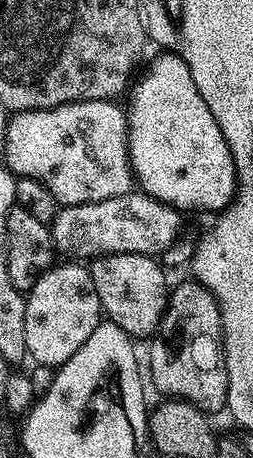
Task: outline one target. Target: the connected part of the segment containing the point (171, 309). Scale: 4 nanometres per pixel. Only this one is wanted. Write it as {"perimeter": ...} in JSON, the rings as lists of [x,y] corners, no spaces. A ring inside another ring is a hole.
{"perimeter":[[[194,279],[183,281],[170,290],[167,310],[163,313],[158,335],[150,338],[151,344],[151,381],[159,393],[167,397],[180,397],[180,402],[202,409],[208,415],[214,415],[227,403],[227,358],[223,355],[223,320],[219,318],[219,304],[215,296]]]}

